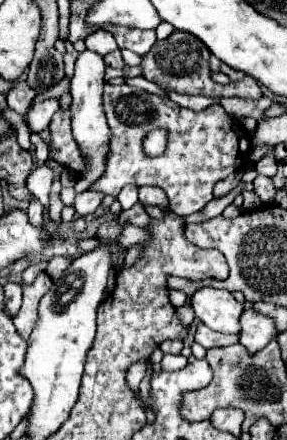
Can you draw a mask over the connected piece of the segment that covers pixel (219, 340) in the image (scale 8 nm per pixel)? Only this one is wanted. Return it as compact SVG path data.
M199 324L195 332L195 342L201 344L203 348L223 348L237 344L239 336L225 336L221 332L213 332L211 328L205 328L205 324Z

